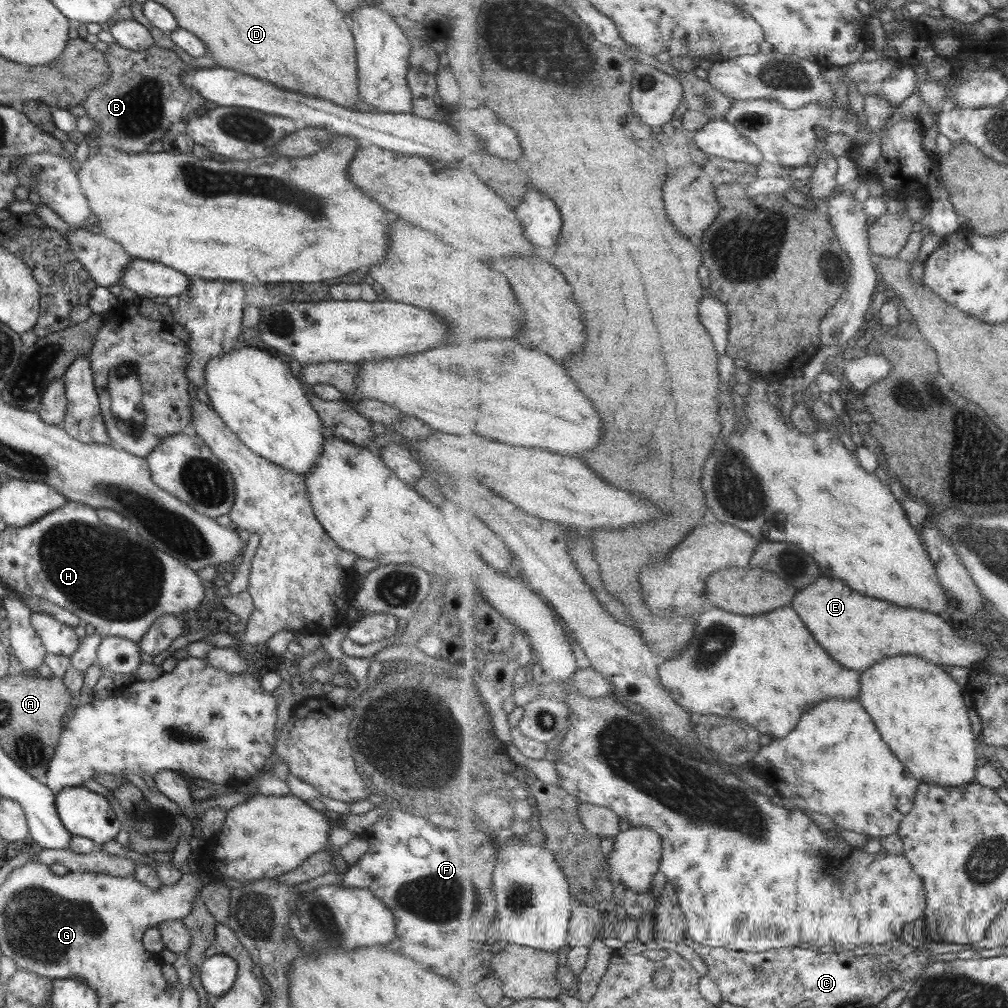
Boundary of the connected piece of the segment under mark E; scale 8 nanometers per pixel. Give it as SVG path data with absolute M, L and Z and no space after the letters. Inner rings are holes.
M821 578L801 590L797 600L793 600L793 608L801 612L801 618L809 624L813 636L821 640L823 648L829 648L841 664L859 672L865 672L888 656L919 656L933 664L963 668L973 668L977 662L990 657L985 657L985 645L951 628L943 616L863 596L833 578Z

